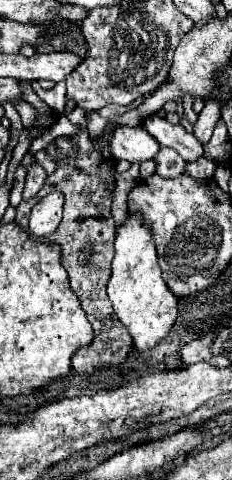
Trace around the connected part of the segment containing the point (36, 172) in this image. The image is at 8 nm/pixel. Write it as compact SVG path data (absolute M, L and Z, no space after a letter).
M38 165L38 167L32 167L26 175L26 185L24 185L24 193L22 193L22 199L28 201L32 199L44 185L44 179L46 179L46 171Z

